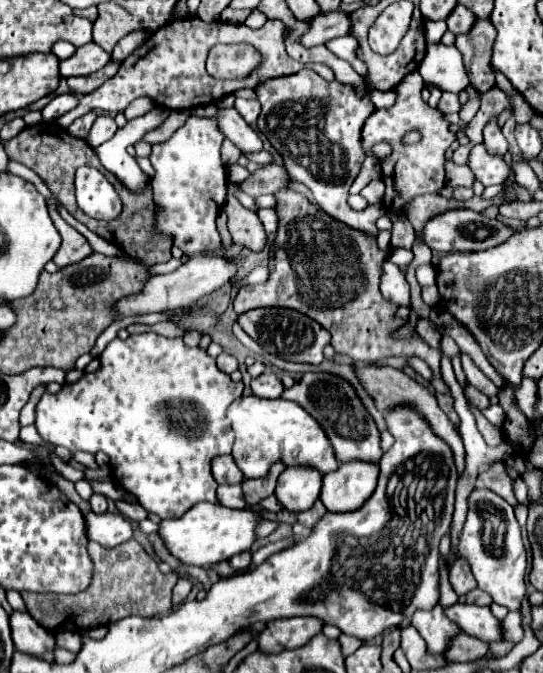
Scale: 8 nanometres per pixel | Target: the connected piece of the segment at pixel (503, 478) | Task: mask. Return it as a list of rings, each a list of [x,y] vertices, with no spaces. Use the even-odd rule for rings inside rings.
[[[496,461],[490,465],[488,473],[482,473],[478,477],[478,487],[488,487],[490,491],[496,491],[500,497],[504,497],[512,507],[518,505],[516,495],[512,491],[512,477],[506,471],[506,465],[502,461]]]

